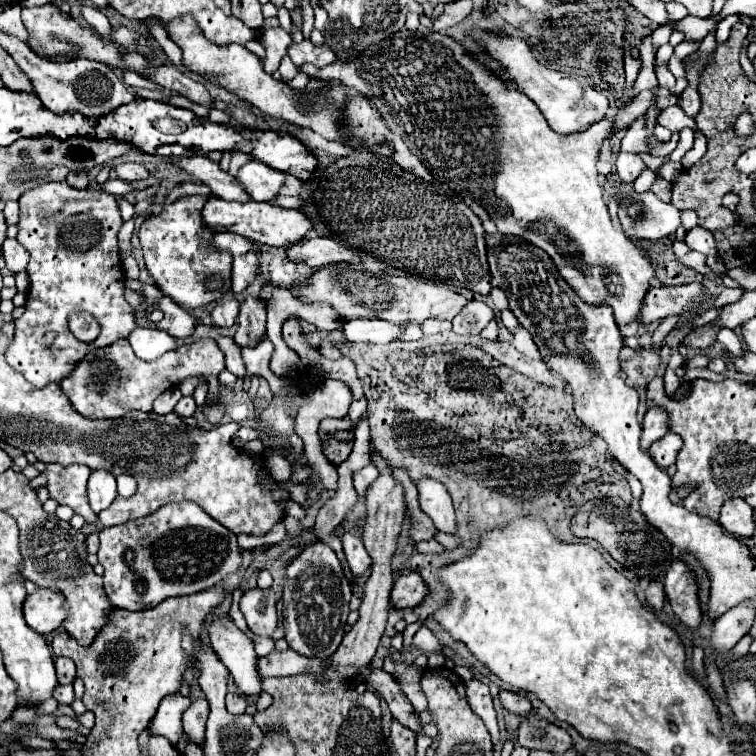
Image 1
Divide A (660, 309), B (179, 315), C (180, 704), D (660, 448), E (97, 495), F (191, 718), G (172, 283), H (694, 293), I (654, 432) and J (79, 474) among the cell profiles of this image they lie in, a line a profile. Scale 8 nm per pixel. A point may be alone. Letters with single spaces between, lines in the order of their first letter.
A H
B
C
D
E
F
G
I
J

